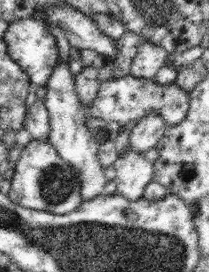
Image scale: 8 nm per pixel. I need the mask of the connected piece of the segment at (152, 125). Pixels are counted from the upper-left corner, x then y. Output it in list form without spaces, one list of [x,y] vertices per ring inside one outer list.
[[[156,111],[147,113],[145,117],[136,121],[136,125],[131,128],[130,147],[141,153],[153,149],[166,127],[165,120]]]

